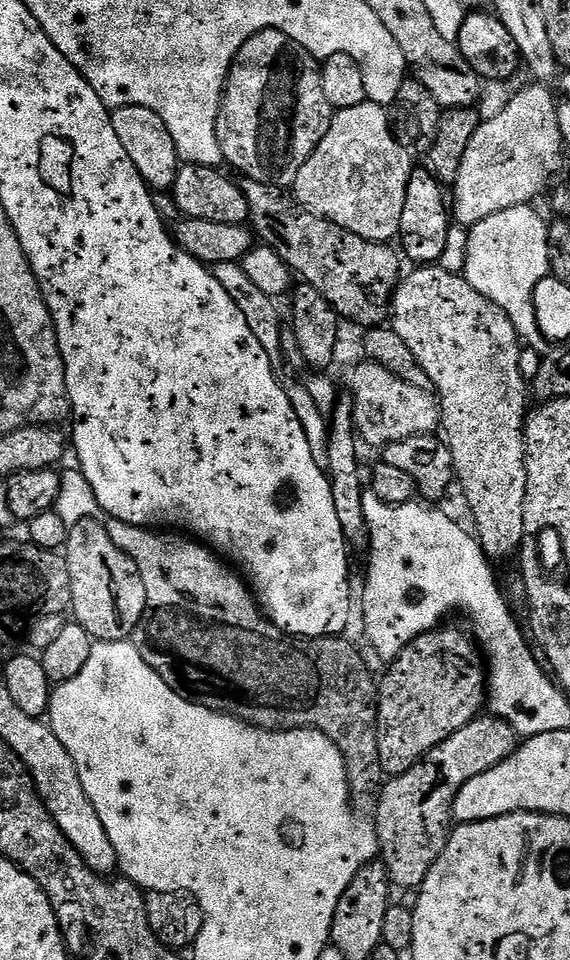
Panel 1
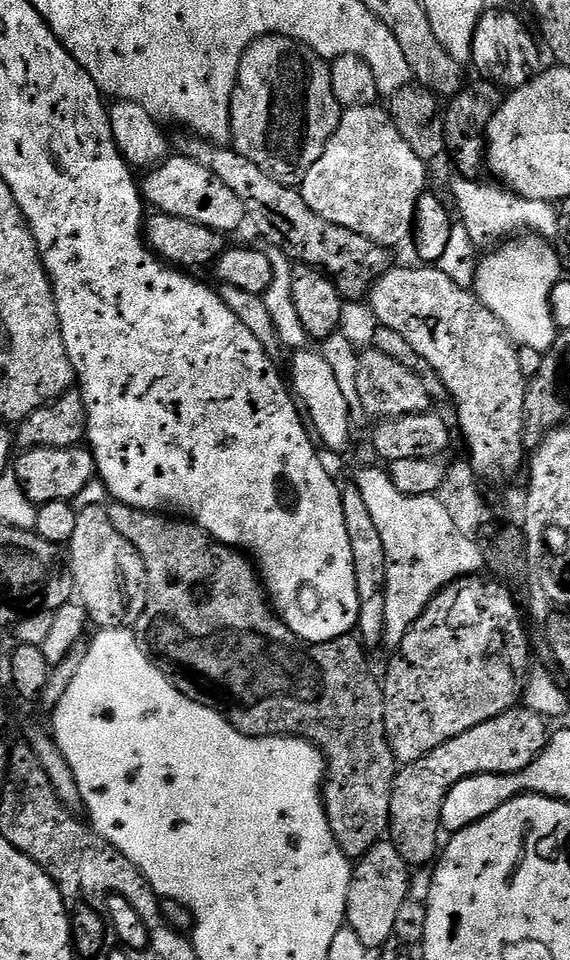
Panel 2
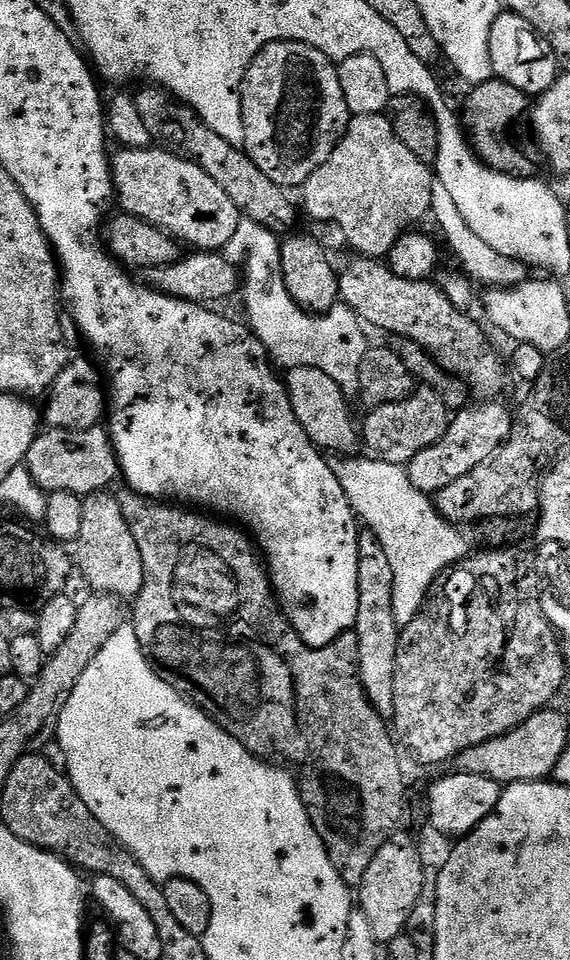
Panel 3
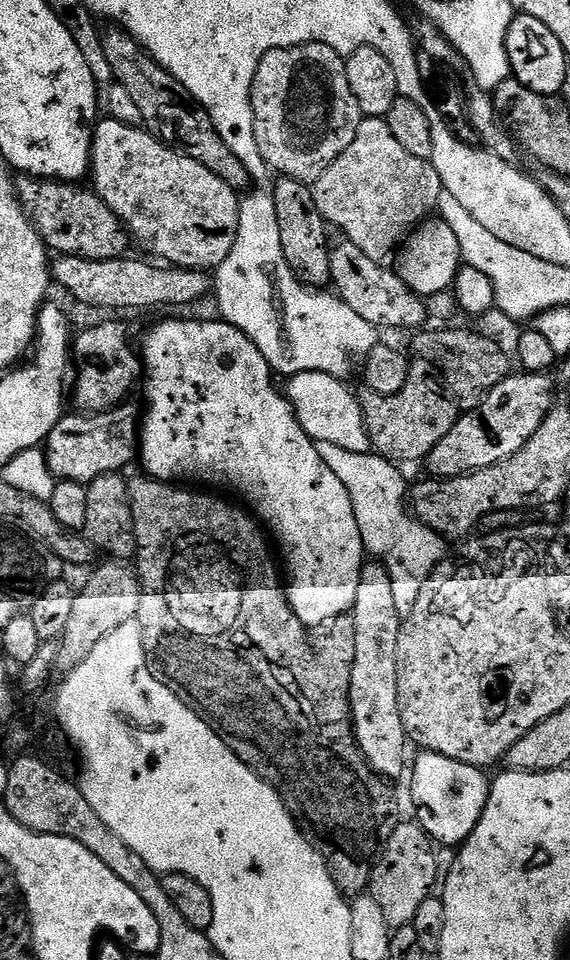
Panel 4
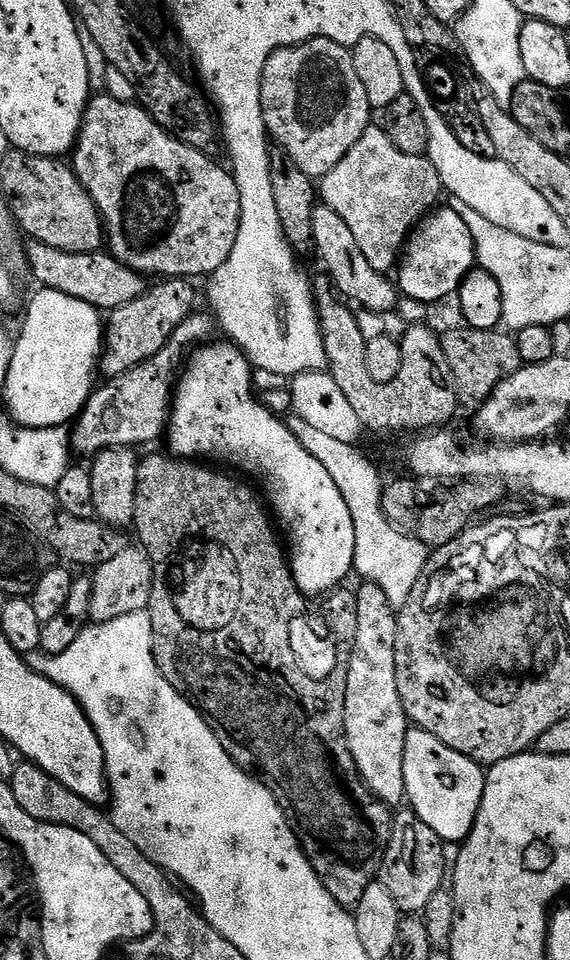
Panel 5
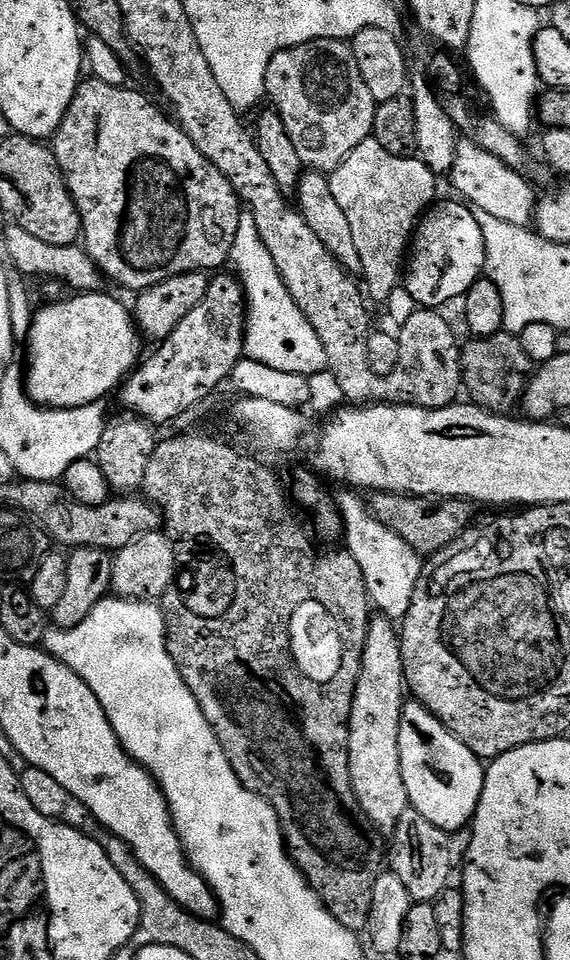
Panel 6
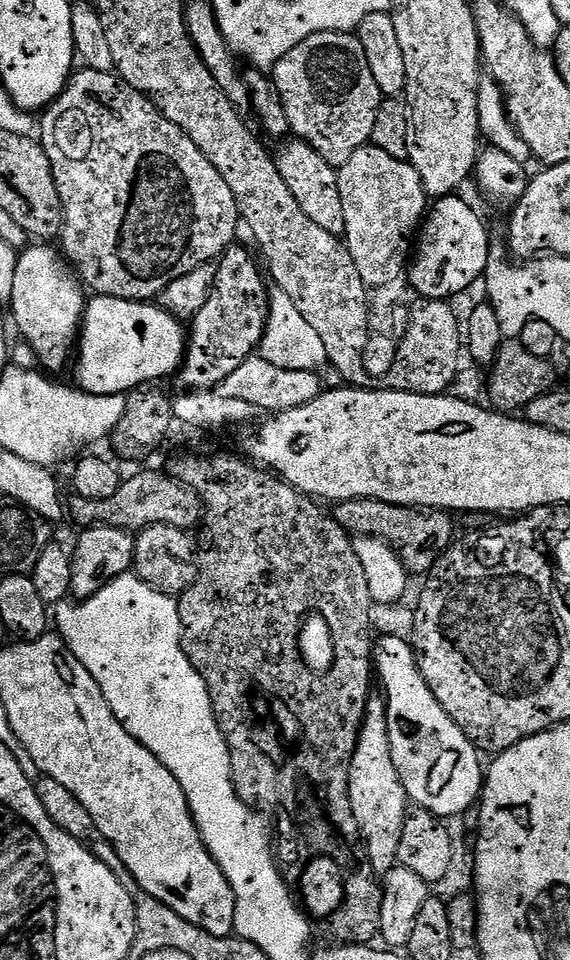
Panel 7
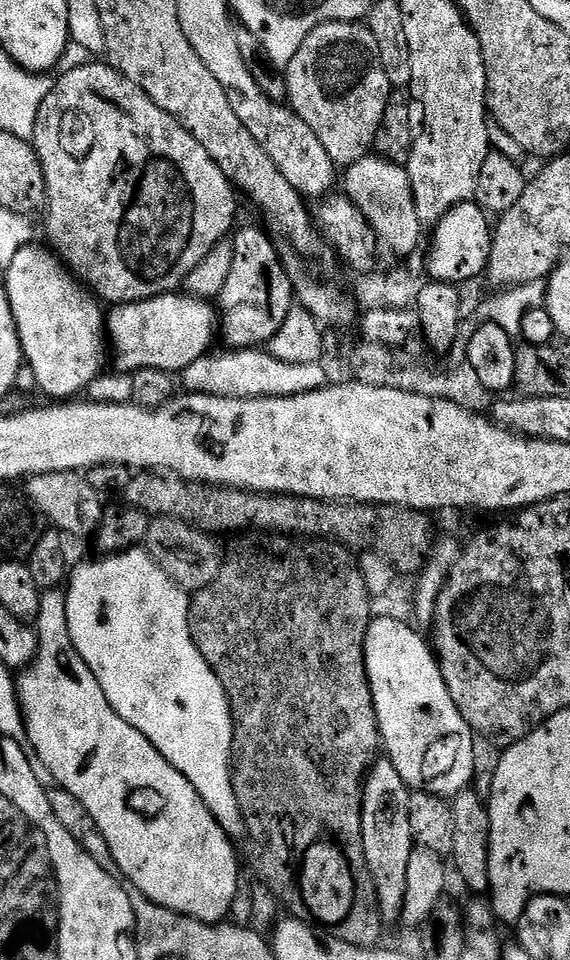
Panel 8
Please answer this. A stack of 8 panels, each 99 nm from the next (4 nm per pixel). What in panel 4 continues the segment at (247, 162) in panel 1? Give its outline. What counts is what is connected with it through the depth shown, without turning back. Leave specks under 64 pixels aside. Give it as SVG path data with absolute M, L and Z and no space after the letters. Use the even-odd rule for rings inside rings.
M325 44L267 52L254 74L252 109L254 138L269 169L309 186L354 142L362 119L358 98L346 78L345 57Z

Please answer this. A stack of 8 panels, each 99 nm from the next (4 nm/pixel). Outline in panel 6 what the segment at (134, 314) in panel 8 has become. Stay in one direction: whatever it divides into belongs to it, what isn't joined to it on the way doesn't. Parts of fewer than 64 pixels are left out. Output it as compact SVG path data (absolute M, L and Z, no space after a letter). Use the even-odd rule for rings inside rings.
M101 290L98 292L72 294L69 295L69 300L64 300L61 302L61 304L48 304L44 309L41 310L41 312L39 309L39 311L33 315L32 329L30 330L30 334L28 335L26 341L26 347L28 347L28 364L26 363L26 387L27 394L33 403L43 405L46 408L61 409L82 407L96 401L103 401L106 398L104 396L110 395L111 392L113 395L113 393L119 389L120 385L128 379L128 373L131 372L133 368L137 367L138 357L141 355L141 337L138 335L138 329L136 327L136 321L133 313L129 311L129 309L127 312L127 310L124 309L114 297L107 296L106 293L107 291Z

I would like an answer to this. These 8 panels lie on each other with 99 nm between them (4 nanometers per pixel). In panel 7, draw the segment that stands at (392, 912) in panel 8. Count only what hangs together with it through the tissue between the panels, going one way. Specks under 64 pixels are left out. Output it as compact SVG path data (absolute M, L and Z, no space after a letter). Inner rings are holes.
M380 694L369 695L368 712L364 716L358 734L358 742L350 766L350 806L354 806L354 818L358 818L358 830L364 840L364 849L368 852L370 866L376 871L377 877L383 878L392 868L397 867L400 859L398 846L402 846L402 830L404 819L408 817L410 811L410 801L402 786L402 778L398 778L398 770L394 770L394 758L390 754L388 701Z

